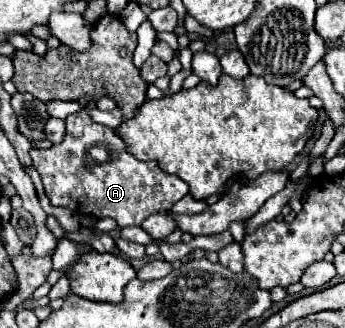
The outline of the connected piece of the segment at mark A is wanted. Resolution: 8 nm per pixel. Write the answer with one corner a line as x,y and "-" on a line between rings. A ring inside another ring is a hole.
87,110
65,120
67,132
63,142
51,148
32,148
29,155
41,178
51,206
63,206
79,216
113,218
119,228
141,226
141,222
155,214
167,212
187,192
187,182
163,172
155,162
141,162
127,152
125,142
117,134
89,118
-
93,146
107,146
113,154
107,162
95,162
89,156

